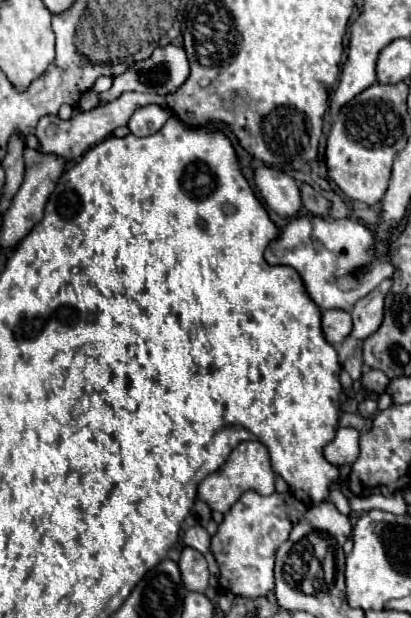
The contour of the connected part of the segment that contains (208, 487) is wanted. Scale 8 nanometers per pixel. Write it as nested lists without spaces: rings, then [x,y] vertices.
[[[241,442],[237,448],[233,448],[227,462],[199,484],[197,496],[199,500],[207,502],[211,510],[225,514],[247,490],[255,490],[261,496],[269,496],[275,492],[275,474],[269,464],[269,452],[261,442]]]

